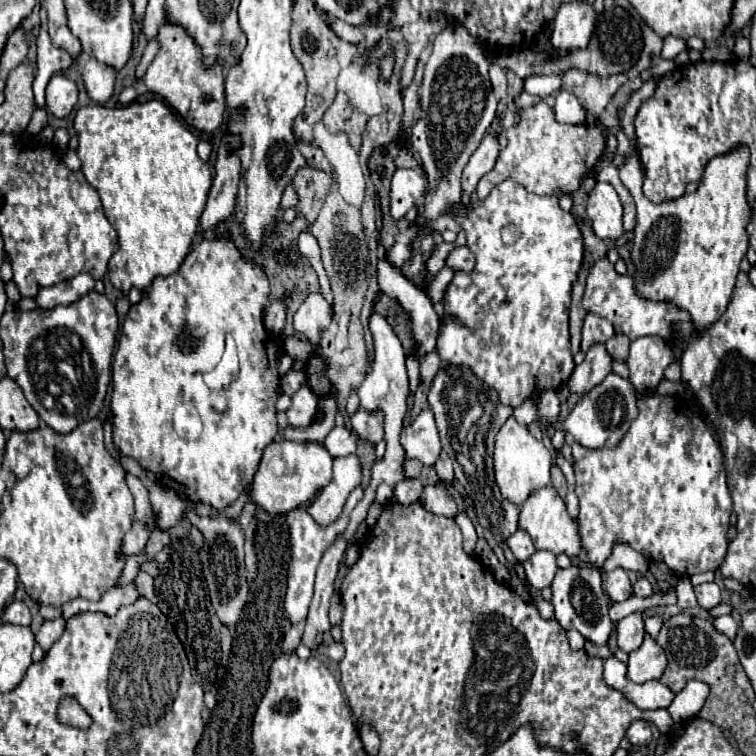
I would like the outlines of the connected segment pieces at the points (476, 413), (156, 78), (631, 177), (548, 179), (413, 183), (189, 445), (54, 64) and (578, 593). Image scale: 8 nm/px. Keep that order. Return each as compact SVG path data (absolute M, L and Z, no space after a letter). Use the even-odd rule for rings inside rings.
M447 365L441 367L429 389L429 405L435 413L437 429L441 435L443 451L455 467L455 479L465 487L473 499L479 525L495 535L499 547L517 531L519 507L499 497L499 487L493 477L493 443L501 425L511 417L513 409L499 401L497 391L481 383L469 367Z
M171 19L163 21L159 27L159 51L155 61L147 69L145 85L151 93L163 97L183 119L185 123L197 127L199 131L211 133L223 123L225 113L225 75L223 67L217 61L213 67L203 67L203 49L195 39Z
M745 147L711 159L695 193L659 205L649 201L641 191L643 175L639 159L631 157L619 169L621 183L629 189L637 205L637 225L629 247L635 265L635 293L647 301L665 301L685 309L693 323L691 337L717 323L733 297L739 263L749 245L749 237L745 235L751 219L751 207L745 195L747 165L749 151Z
M539 101L537 105L523 109L519 121L507 129L507 147L499 151L495 167L479 181L477 201L485 201L491 189L505 179L525 185L527 191L533 191L535 195L573 195L581 187L583 177L593 171L601 159L605 147L605 135L597 125L559 123L553 105L549 101Z
M397 169L393 175L393 195L389 191L389 209L391 217L399 221L407 215L411 209L411 203L415 203L417 197L425 195L427 191L427 179L423 169L409 171L409 169Z
M227 237L217 241L203 239L187 255L177 273L157 277L147 293L147 297L143 297L137 305L131 305L127 311L119 347L111 363L113 443L123 455L133 457L143 469L153 471L157 479L167 479L175 491L181 491L181 495L191 503L201 501L223 511L241 495L243 487L251 483L263 457L263 449L277 435L275 401L281 395L277 373L279 353L275 339L263 327L263 311L269 297L267 277L261 267L243 261L237 247ZM225 333L231 333L237 343L241 365L239 379L229 391L211 391L201 375L213 371L219 363ZM179 403L195 405L203 421L203 433L195 441L181 439L173 429L173 409Z
M37 29L37 71L33 81L35 103L37 107L45 107L45 87L53 73L65 71L73 67L73 57L65 49L57 49L45 29Z
M569 567L569 569L559 569L553 583L553 607L555 607L555 617L563 629L577 629L585 639L603 645L609 639L609 633L613 629L613 623L607 615L609 601L605 597L603 585L601 585L601 573L595 567Z

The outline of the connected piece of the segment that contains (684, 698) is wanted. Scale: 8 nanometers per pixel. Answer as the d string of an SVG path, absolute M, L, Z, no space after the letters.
M691 679L691 681L685 685L685 689L681 689L681 691L675 695L675 699L673 699L673 703L669 705L667 711L671 713L671 717L673 717L675 721L691 719L691 717L697 715L699 709L703 707L707 695L709 695L709 685L703 683L703 681Z

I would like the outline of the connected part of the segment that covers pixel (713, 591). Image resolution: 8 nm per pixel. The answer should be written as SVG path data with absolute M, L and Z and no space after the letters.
M717 583L697 585L695 593L697 593L697 601L703 609L711 609L711 607L719 605L719 601L721 601L721 589L719 589Z

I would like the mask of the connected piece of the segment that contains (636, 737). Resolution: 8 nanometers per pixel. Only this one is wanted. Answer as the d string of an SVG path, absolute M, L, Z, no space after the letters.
M639 719L633 721L627 729L627 739L631 741L631 745L647 745L651 741L651 727L647 721Z

